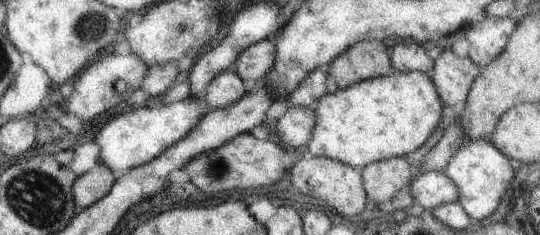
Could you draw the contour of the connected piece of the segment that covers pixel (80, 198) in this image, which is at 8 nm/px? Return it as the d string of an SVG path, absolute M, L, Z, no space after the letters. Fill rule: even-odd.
M102 164L94 166L85 173L78 174L71 186L76 209L81 210L100 200L110 190L116 176L116 173Z

